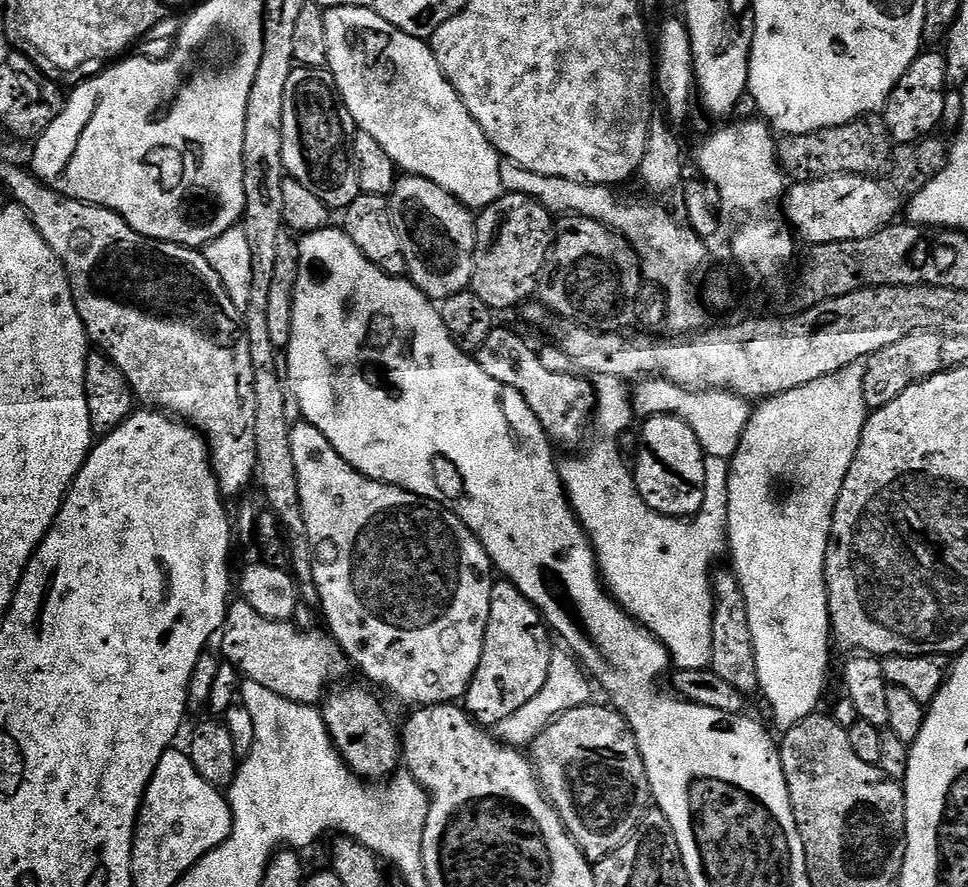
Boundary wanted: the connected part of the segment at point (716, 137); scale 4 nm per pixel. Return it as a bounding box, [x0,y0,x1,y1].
[696,119,786,212]

